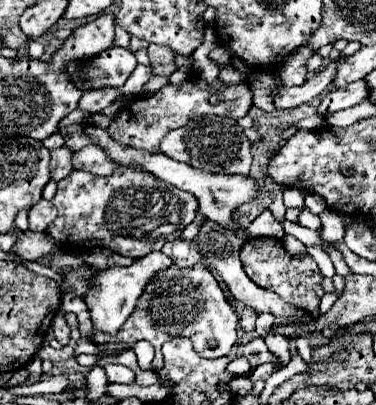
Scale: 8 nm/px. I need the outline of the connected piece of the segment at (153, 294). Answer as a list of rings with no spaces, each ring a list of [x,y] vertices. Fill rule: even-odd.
[[[196,263],[194,267],[180,269],[178,265],[170,265],[170,269],[158,271],[150,285],[146,285],[142,297],[138,299],[138,305],[134,313],[128,317],[128,321],[122,325],[118,335],[110,337],[102,331],[94,329],[92,343],[98,347],[100,357],[116,357],[118,353],[132,349],[136,341],[146,339],[154,345],[156,357],[150,365],[152,371],[162,369],[162,353],[160,347],[168,339],[174,337],[188,337],[194,343],[194,351],[204,359],[218,359],[222,355],[228,355],[230,349],[236,345],[236,333],[238,333],[238,315],[234,313],[232,305],[226,301],[218,281],[208,271],[204,263]],[[216,339],[218,347],[208,349],[206,341]]]

